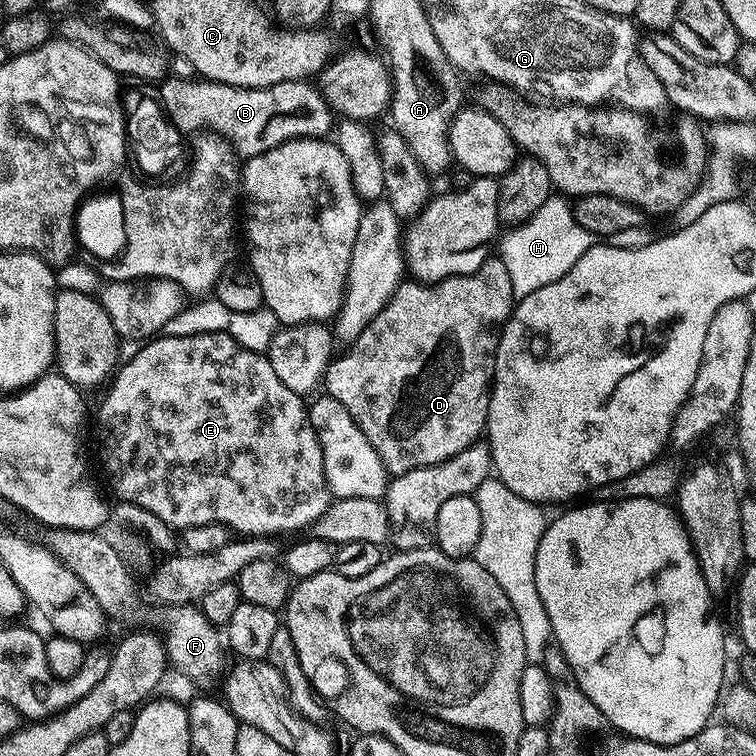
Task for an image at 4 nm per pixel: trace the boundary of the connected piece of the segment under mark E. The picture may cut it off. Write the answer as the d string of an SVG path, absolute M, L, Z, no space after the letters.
M225 332L214 333L198 333L190 337L168 337L160 334L155 338L149 339L147 342L140 344L140 349L132 358L123 361L119 365L118 371L111 377L110 383L107 385L106 391L108 393L104 396L104 401L100 404L100 460L104 463L104 472L108 475L108 480L112 483L112 488L116 491L116 500L124 501L126 503L133 503L134 506L142 507L154 514L155 517L160 518L162 522L166 523L173 530L183 530L190 526L202 526L210 522L218 522L225 524L232 529L233 533L239 534L241 537L247 538L249 536L267 536L269 538L277 537L278 532L300 532L311 529L312 523L326 514L328 505L332 503L334 497L328 491L328 483L324 474L324 463L322 462L322 448L316 437L314 426L308 417L309 405L306 403L305 397L299 392L290 390L290 386L285 386L282 381L278 379L278 374L274 374L274 366L270 366L267 355L252 352L250 349L244 349L242 345L235 341L235 338Z

